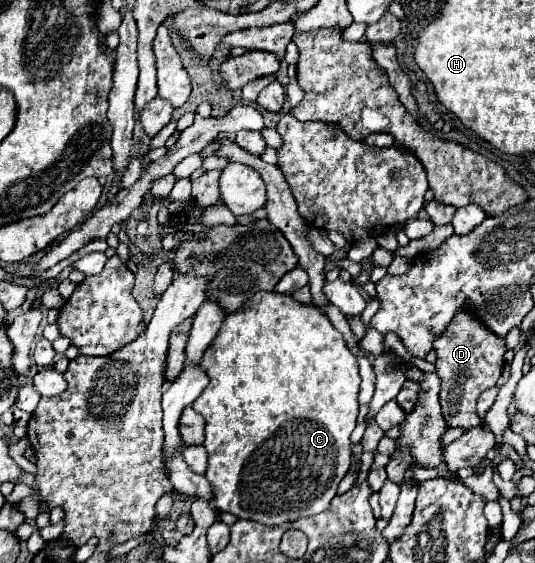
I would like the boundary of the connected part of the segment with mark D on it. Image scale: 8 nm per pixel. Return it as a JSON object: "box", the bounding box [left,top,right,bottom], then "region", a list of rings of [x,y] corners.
{"box":[433,310,507,430],"region":[[[461,310],[461,314],[449,324],[449,330],[445,330],[445,334],[433,342],[433,348],[437,352],[435,368],[437,376],[441,378],[441,410],[447,426],[463,430],[479,426],[481,418],[475,412],[475,404],[479,394],[493,388],[503,372],[503,354],[507,350],[505,342],[477,324],[477,318],[473,318],[469,310]]]}

